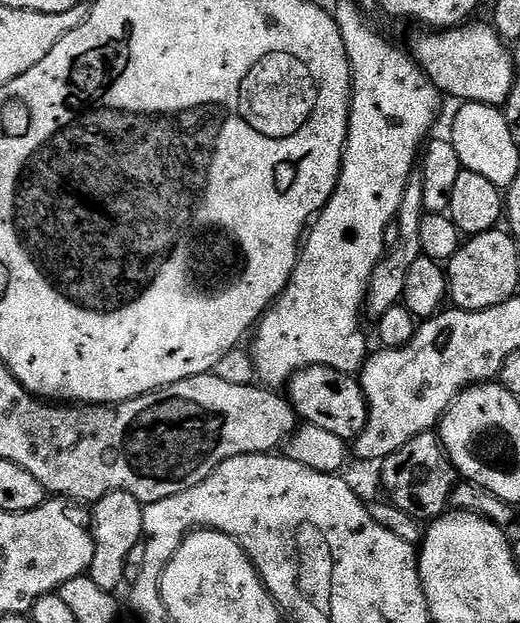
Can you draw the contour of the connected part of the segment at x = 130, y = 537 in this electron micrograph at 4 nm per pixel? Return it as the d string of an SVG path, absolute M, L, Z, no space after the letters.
M126 492L107 494L96 500L92 508L93 524L91 523L91 531L95 546L95 558L91 558L91 566L87 575L95 582L95 586L116 593L117 587L122 587L125 584L127 558L131 555L131 549L142 543L145 534L143 530L145 510L141 501Z

